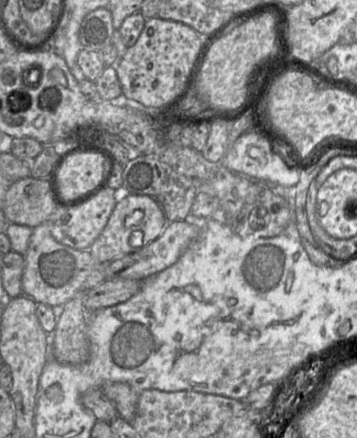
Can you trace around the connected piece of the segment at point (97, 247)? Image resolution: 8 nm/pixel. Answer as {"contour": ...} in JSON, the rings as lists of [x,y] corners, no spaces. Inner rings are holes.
{"contour":[[[121,195],[119,201],[116,203],[115,208],[108,219],[106,226],[97,237],[97,239],[94,241],[89,251],[96,261],[100,263],[109,263],[110,261],[118,257],[137,252],[141,248],[153,242],[161,235],[167,223],[168,221],[164,215],[163,209],[155,198],[149,195]],[[133,230],[140,230],[143,233],[143,246],[141,248],[135,248],[129,244],[129,237]]]}

